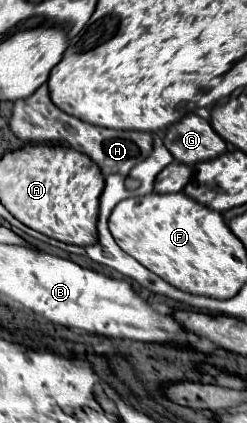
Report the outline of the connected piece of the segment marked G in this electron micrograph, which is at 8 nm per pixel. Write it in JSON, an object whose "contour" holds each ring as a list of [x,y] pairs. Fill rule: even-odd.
{"contour":[[[188,113],[178,123],[170,125],[164,135],[164,145],[174,159],[184,165],[216,159],[226,151],[226,141],[196,113]]]}

